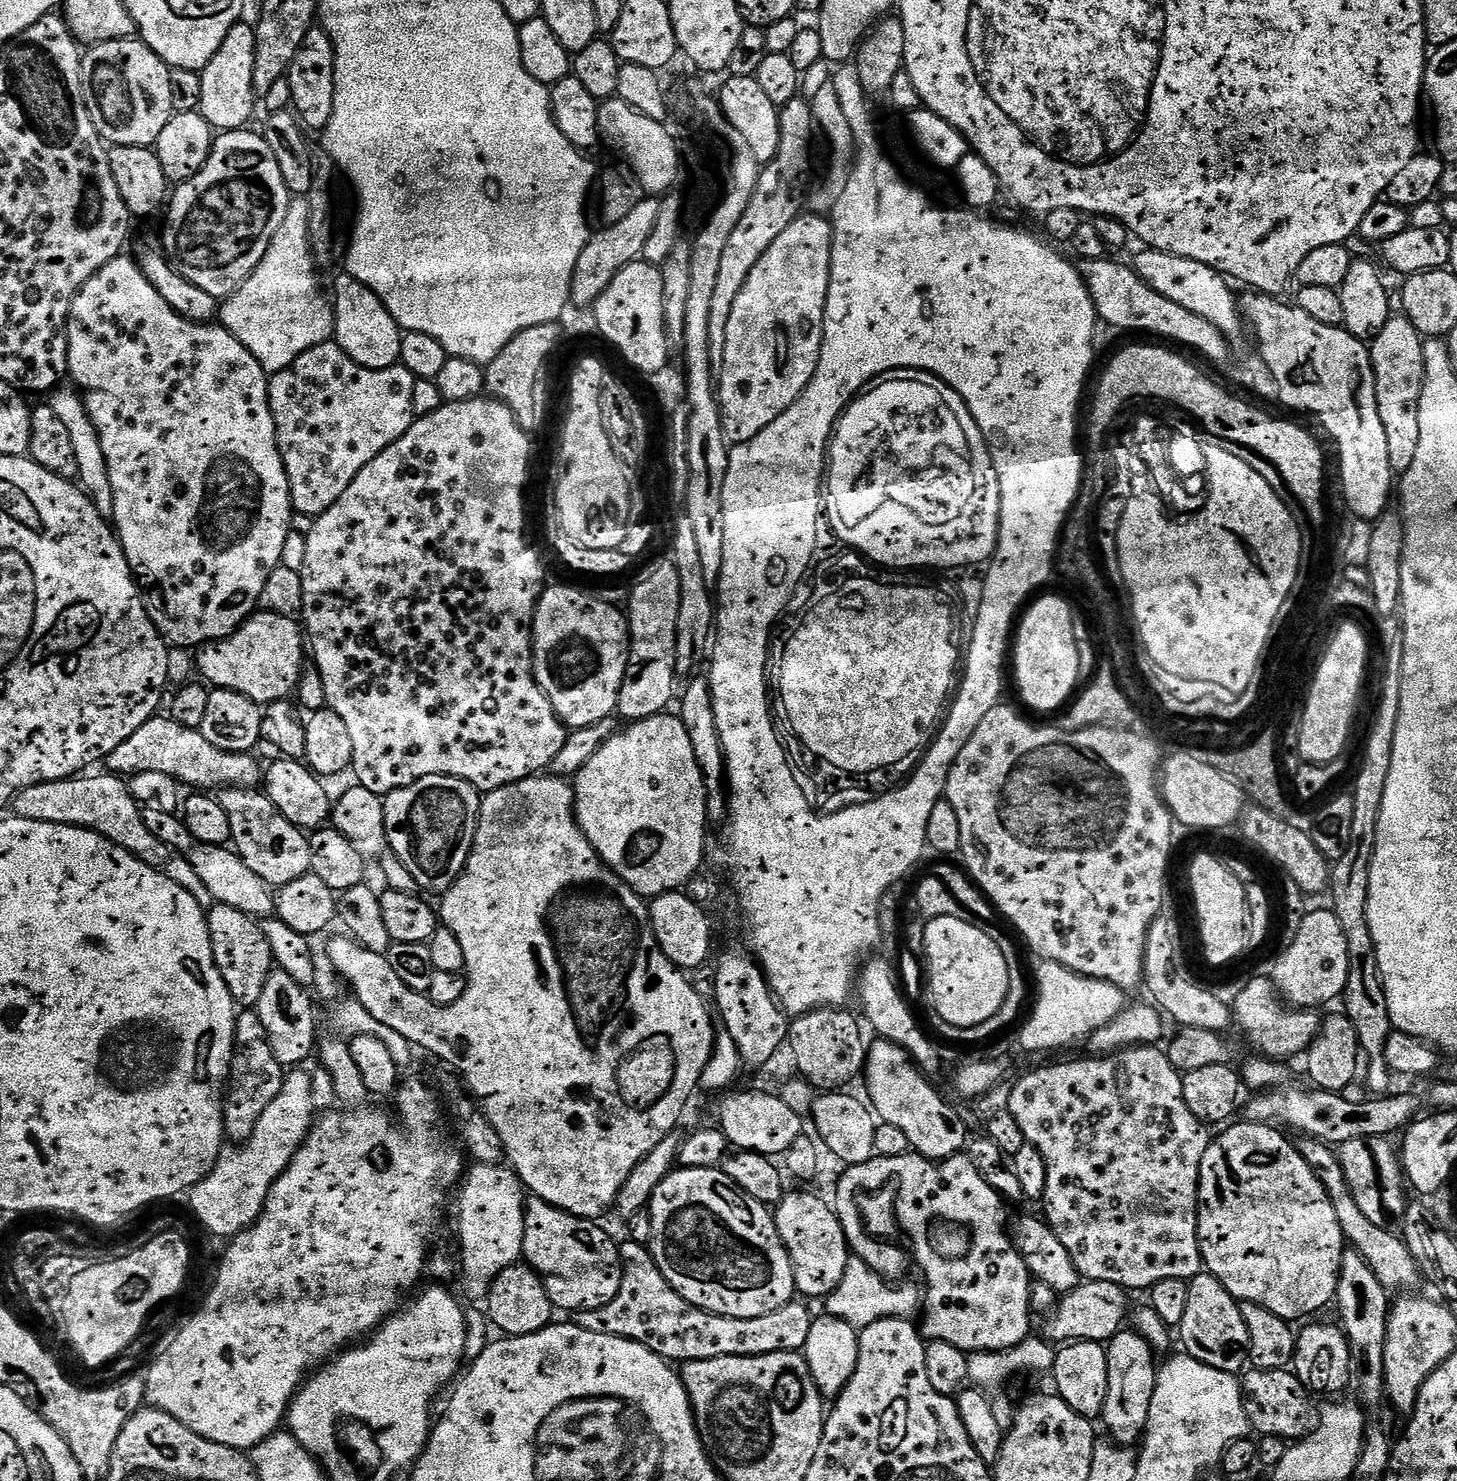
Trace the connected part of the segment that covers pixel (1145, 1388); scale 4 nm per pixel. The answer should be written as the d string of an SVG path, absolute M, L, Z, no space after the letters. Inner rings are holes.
M1121 1330L1107 1341L1110 1386L1106 1386L1106 1406L1102 1413L1104 1428L1115 1443L1136 1446L1141 1443L1146 1422L1150 1418L1150 1398L1158 1371L1157 1353L1151 1344L1135 1330Z

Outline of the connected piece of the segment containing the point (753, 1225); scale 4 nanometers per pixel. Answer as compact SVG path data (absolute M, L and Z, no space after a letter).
M677 1167L654 1190L650 1251L662 1278L686 1302L707 1312L730 1318L758 1318L793 1303L797 1295L794 1270L780 1241L776 1217L769 1205L747 1196L726 1173L715 1168Z

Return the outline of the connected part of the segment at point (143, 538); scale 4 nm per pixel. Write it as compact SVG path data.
M121 254L98 274L91 276L74 298L72 313L68 315L68 376L83 396L86 410L98 430L102 454L106 454L106 466L110 470L110 486L114 490L114 510L110 520L118 533L120 545L124 547L132 575L142 589L144 607L148 609L152 625L169 645L187 650L196 650L215 640L233 636L257 611L262 586L266 586L266 578L281 567L282 546L286 546L286 538L294 528L290 482L278 450L274 414L270 410L269 373L265 372L258 358L254 358L254 354L250 354L250 350L246 350L246 346L242 346L242 342L238 342L238 338L230 335L223 326L183 320L168 305L166 298L150 286L139 263L133 257L131 260L128 254Z

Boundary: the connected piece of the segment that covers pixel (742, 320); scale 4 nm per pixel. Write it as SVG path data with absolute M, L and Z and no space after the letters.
M802 214L793 224L786 226L785 232L778 234L778 238L774 238L774 243L770 245L770 250L766 250L766 254L762 254L762 258L758 258L758 266L754 266L754 270L750 270L750 278L746 278L746 286L742 286L742 294L738 294L738 299L734 301L734 310L730 313L729 324L726 325L726 358L718 370L720 417L722 418L724 434L733 445L745 444L750 442L750 438L762 434L762 430L766 430L766 426L770 426L770 422L774 422L774 418L778 418L778 414L782 414L787 410L802 394L802 390L806 390L806 386L814 378L820 351L824 345L826 294L830 286L830 262L832 261L834 249L833 225L826 221L828 220L823 215Z

